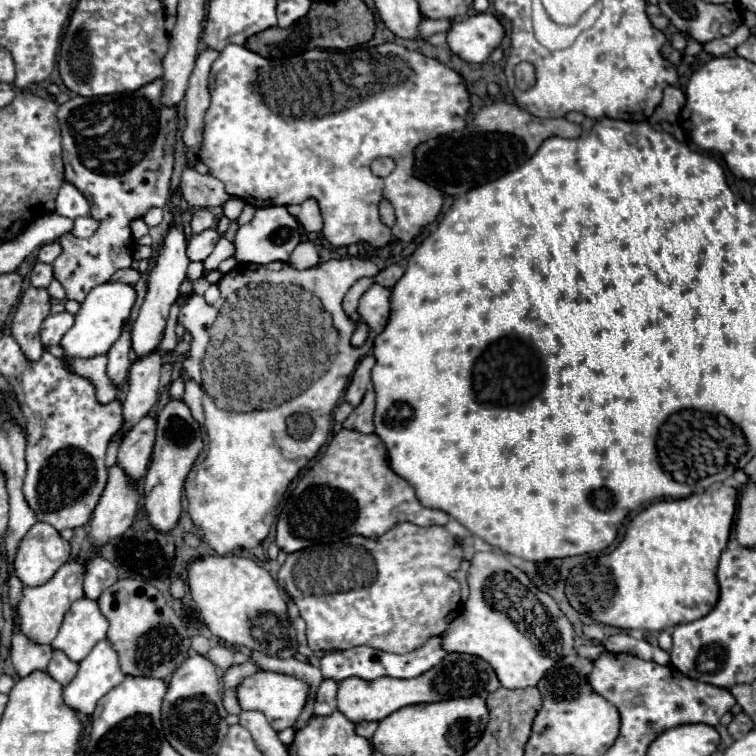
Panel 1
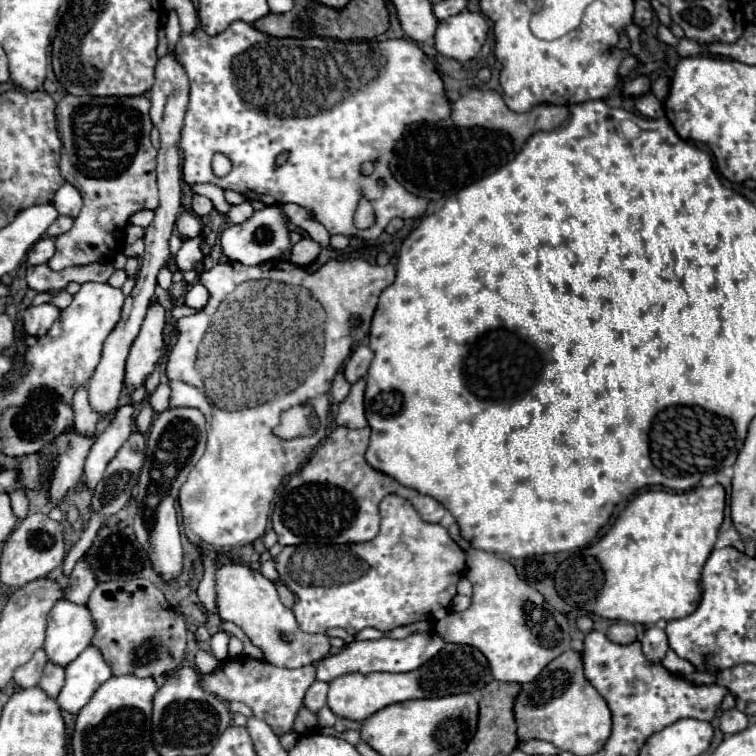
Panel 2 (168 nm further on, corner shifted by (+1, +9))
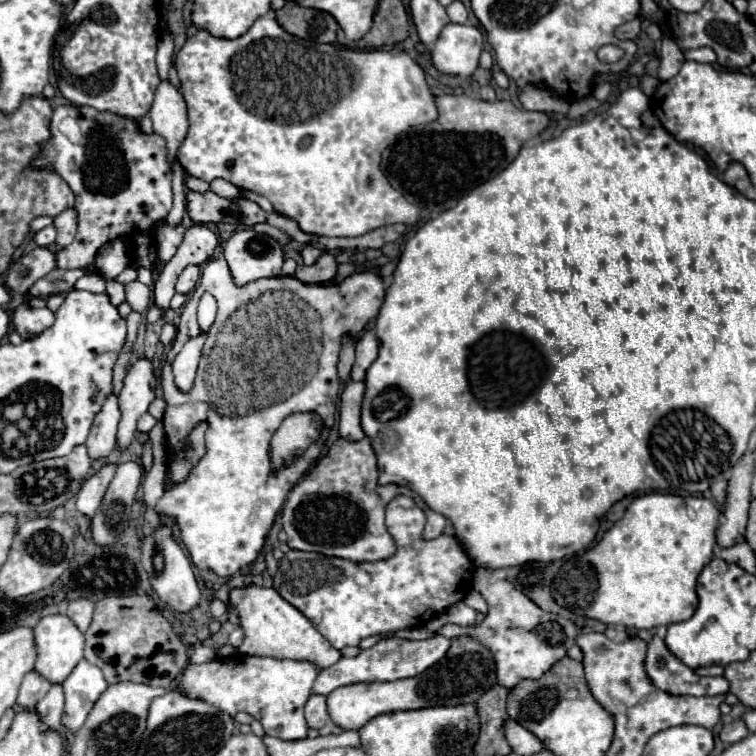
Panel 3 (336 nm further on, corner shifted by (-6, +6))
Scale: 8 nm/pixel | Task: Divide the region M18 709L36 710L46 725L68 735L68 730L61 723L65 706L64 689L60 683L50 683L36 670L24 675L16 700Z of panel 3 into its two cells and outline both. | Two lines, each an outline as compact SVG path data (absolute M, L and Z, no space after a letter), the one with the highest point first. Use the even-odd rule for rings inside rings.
M36 670L26 673L22 678L16 700L18 709L35 710L39 700L46 696L46 692L50 690L51 685L53 683L42 677Z
M54 683L50 686L50 690L46 692L46 696L43 696L42 700L39 700L35 710L40 713L46 725L66 736L68 735L68 730L61 723L64 706L64 689L60 683Z

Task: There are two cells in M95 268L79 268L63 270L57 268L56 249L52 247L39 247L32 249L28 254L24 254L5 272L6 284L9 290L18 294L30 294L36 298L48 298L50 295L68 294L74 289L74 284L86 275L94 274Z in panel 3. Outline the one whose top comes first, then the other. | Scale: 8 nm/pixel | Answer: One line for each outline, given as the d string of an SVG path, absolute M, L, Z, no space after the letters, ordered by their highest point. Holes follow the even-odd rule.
M37 246L10 264L5 272L7 287L12 292L25 295L35 281L54 268L57 268L56 249Z
M54 268L45 277L35 281L27 294L36 298L48 298L50 295L68 294L74 289L74 284L86 275L94 274L95 268L79 268L63 270Z

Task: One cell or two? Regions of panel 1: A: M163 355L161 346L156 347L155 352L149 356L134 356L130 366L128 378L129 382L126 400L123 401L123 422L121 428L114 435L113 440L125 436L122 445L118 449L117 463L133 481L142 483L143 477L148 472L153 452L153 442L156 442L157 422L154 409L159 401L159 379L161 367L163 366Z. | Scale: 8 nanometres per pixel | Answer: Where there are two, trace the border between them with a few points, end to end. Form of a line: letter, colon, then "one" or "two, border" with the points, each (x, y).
A: two, border (153, 413), (145, 414), (125, 435)

